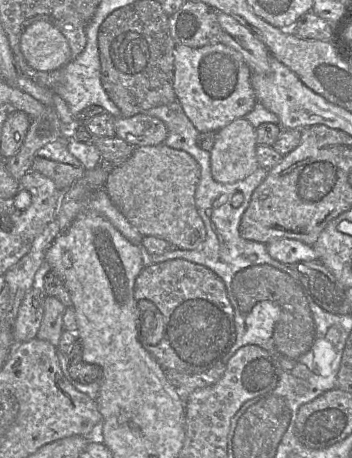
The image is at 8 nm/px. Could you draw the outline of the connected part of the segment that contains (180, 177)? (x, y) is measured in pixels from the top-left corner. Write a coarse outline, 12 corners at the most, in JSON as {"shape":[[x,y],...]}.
{"shape":[[159,144],[112,167],[105,190],[143,236],[195,250],[200,166]]}

